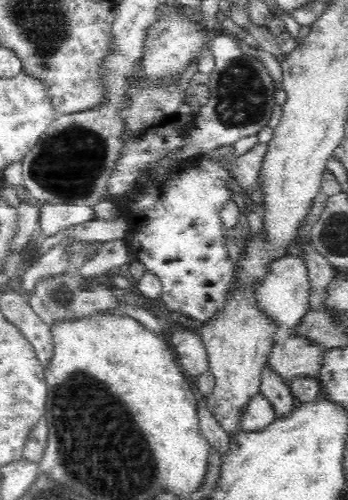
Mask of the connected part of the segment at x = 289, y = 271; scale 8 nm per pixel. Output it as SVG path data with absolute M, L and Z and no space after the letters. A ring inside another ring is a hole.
M286 255L279 260L273 260L269 274L263 278L255 290L260 308L277 323L277 326L286 324L293 329L303 319L303 316L310 312L309 295L308 268L305 265L305 259L301 255Z

